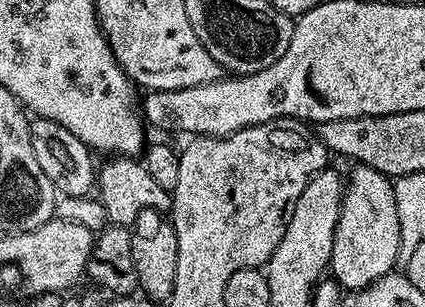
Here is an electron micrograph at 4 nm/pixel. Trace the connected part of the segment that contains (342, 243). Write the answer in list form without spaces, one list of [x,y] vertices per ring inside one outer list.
[[[371,167],[354,168],[344,184],[329,261],[332,278],[349,291],[358,291],[380,275],[390,274],[397,267],[399,253],[399,209],[395,205],[394,180]]]

